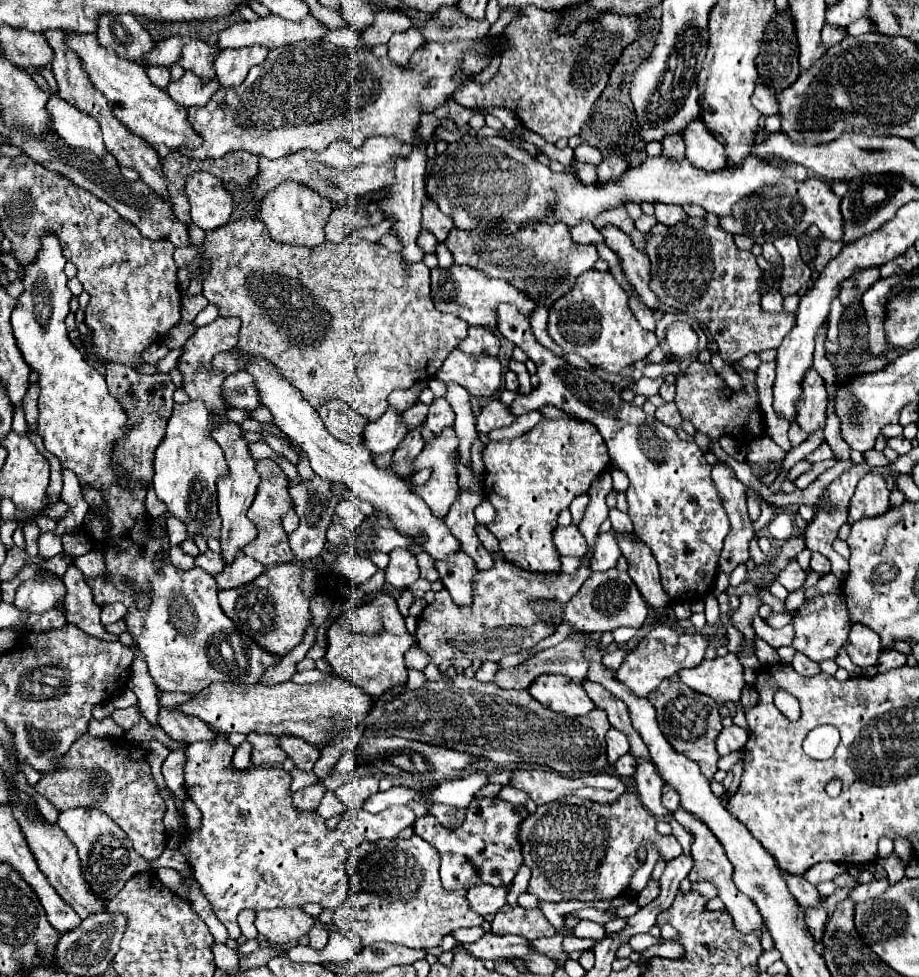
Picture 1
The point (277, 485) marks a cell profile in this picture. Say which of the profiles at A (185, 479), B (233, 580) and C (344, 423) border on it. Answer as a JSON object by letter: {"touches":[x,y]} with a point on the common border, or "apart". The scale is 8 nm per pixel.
{"A":"apart","B":{"touches":[254,559]},"C":"apart"}

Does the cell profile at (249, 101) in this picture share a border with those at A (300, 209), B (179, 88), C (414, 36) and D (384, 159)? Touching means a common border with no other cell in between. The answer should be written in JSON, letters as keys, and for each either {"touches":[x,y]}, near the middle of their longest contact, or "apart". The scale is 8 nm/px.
{"A":"apart","B":{"touches":[206,103]},"C":{"touches":[409,60]},"D":{"touches":[337,140]}}

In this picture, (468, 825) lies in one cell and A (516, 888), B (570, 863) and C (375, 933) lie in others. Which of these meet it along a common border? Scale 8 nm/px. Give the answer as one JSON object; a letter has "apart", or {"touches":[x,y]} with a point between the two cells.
{"A":{"touches":[514,876]},"B":{"touches":[520,839]},"C":{"touches":[439,864]}}

